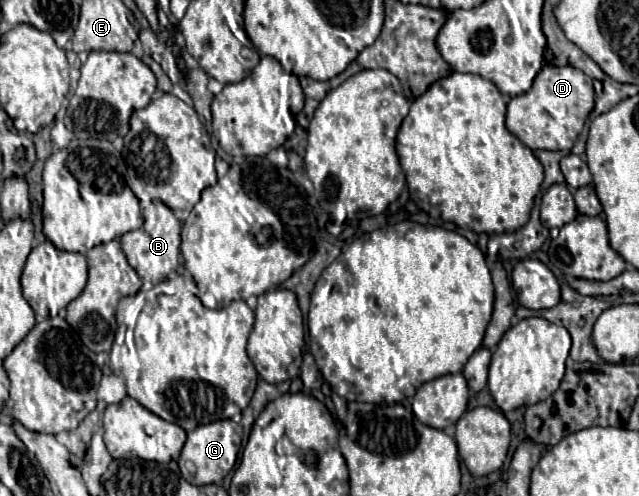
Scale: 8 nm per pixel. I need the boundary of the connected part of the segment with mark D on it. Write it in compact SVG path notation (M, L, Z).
M545 65L531 91L517 95L507 105L507 129L519 137L529 149L547 149L547 151L565 151L569 153L581 133L587 115L593 111L595 93L591 79L575 67L555 67Z

